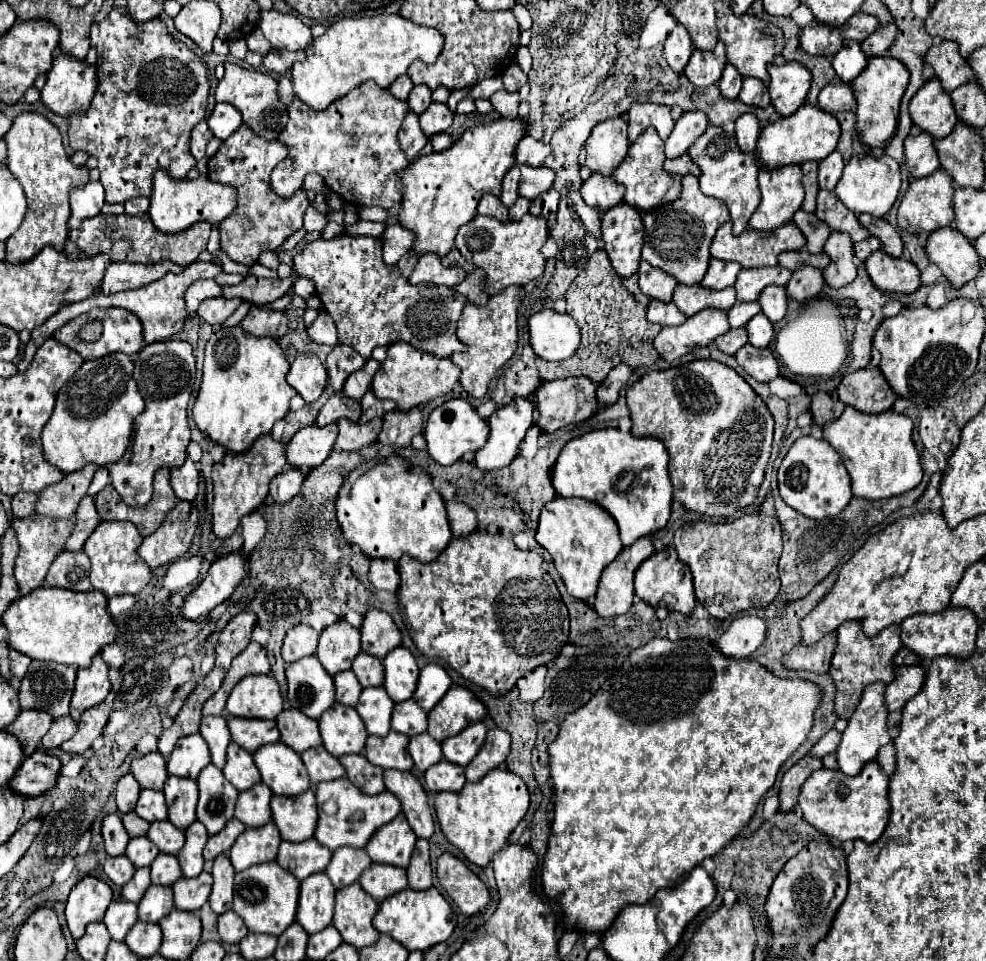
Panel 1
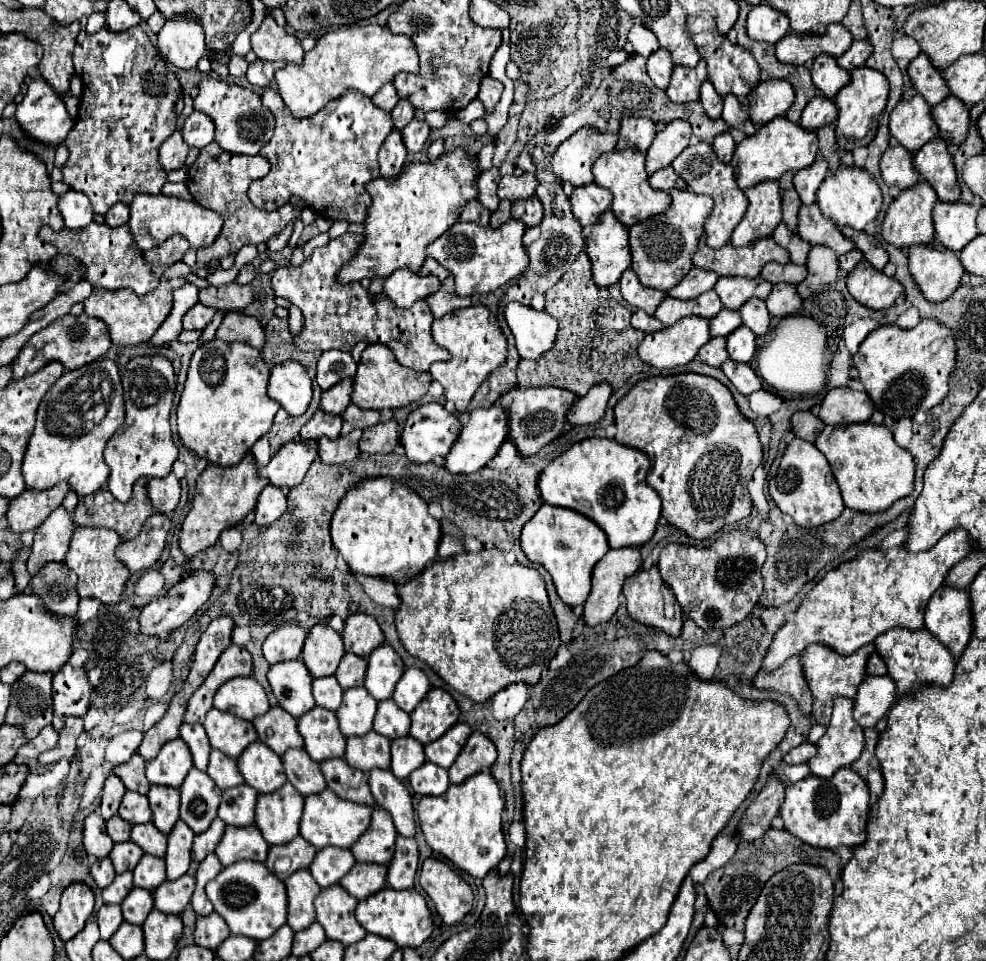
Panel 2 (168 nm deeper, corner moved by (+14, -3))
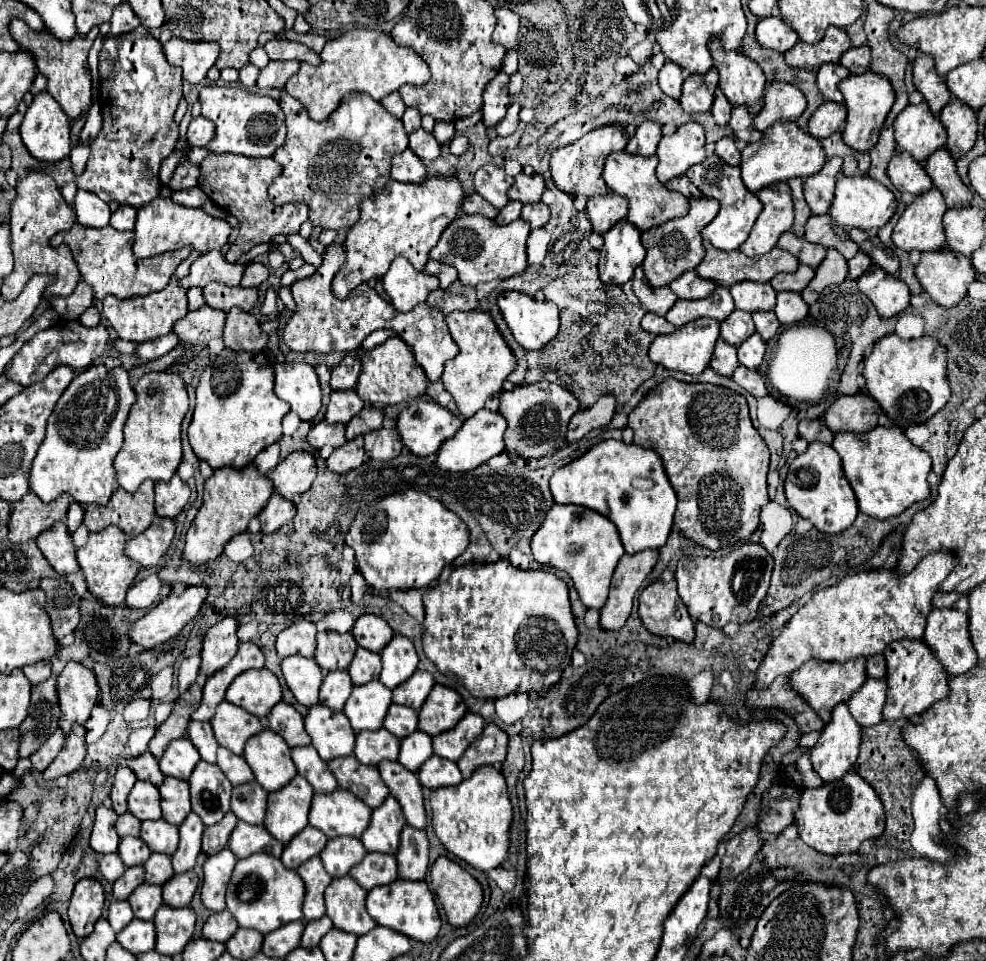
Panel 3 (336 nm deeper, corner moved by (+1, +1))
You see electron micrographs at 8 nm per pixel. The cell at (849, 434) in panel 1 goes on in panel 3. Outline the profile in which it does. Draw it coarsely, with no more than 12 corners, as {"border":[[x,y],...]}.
{"border":[[898,426],[836,432],[860,512],[930,496],[928,452]]}

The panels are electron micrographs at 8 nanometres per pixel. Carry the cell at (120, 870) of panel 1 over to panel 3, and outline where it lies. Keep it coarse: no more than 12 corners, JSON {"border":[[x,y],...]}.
{"border":[[104,854],[100,872],[116,882],[126,866],[118,854]]}

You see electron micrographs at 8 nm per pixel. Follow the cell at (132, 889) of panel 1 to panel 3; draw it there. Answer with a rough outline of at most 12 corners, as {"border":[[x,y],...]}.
{"border":[[144,866],[126,868],[114,882],[114,898],[128,896],[144,884]]}

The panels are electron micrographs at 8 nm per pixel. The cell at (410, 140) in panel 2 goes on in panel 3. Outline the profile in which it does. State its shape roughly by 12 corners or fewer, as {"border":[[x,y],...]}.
{"border":[[418,128],[410,134],[410,148],[422,160],[440,154],[432,132]]}

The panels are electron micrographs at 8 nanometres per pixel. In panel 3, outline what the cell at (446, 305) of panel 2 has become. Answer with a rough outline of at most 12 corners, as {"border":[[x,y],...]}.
{"border":[[452,282],[446,290],[430,292],[430,306],[444,316],[454,310],[476,310],[472,286]]}

